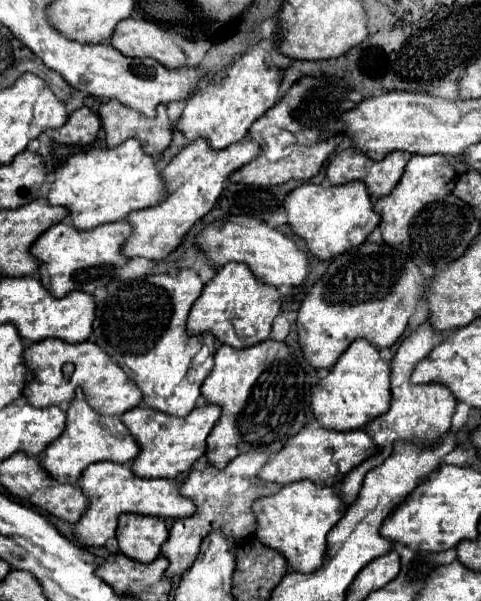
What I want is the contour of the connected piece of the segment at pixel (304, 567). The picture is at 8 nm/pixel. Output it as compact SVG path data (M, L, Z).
M311 480L291 482L273 496L263 496L253 504L257 516L257 536L269 548L281 552L289 566L297 572L313 572L321 568L327 552L327 532L341 520L345 502L337 488L315 486Z

